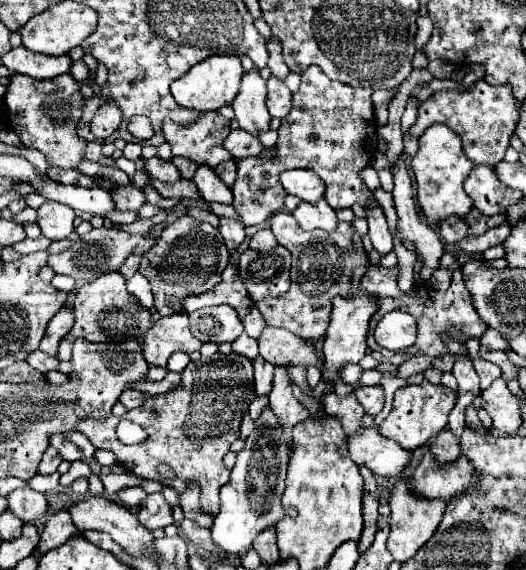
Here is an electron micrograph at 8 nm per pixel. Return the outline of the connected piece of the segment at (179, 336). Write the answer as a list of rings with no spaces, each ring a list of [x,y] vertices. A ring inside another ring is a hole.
[[[187,313],[163,317],[143,333],[143,355],[151,367],[165,367],[171,353],[199,351],[201,343],[191,335]]]

